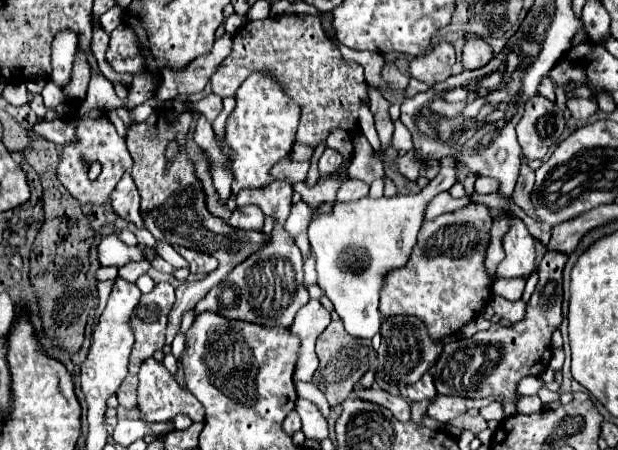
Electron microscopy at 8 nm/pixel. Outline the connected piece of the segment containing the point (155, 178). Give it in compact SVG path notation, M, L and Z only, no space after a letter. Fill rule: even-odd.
M185 112L185 114L177 116L175 120L167 120L167 126L137 124L127 132L127 148L133 156L131 176L141 194L141 216L145 220L145 228L157 240L163 240L167 244L179 244L179 246L185 246L185 248L191 248L197 252L205 252L219 260L219 266L213 270L213 278L205 278L203 282L189 284L187 290L183 290L183 286L175 288L177 300L169 312L169 322L167 322L167 332L165 332L167 344L171 344L175 334L179 332L181 316L187 310L191 310L213 286L217 286L221 280L225 280L227 274L237 264L247 260L251 254L261 250L261 246L265 246L265 242L269 242L267 234L263 234L261 230L233 230L223 218L213 216L207 210L203 184L195 176L195 166L185 150L187 132L189 132L191 122L193 122L191 112ZM169 142L179 144L177 158L173 158L171 166L167 166L167 158L165 158L165 150L167 150Z

